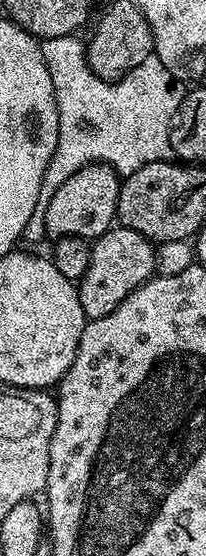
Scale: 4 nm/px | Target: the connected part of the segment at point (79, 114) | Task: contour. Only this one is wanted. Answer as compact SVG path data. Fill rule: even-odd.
M78 35L69 37L48 37L41 42L42 65L48 67L50 84L56 91L56 107L58 108L58 138L56 151L52 159L48 159L48 171L44 171L44 179L40 187L40 199L36 199L36 211L32 211L32 219L24 227L21 240L47 240L44 227L44 211L48 211L48 203L52 203L52 195L56 195L56 187L64 183L64 179L76 175L81 168L96 163L109 165L123 178L132 175L132 171L140 171L148 163L171 160L166 155L166 142L170 140L170 122L184 96L183 88L175 80L168 67L160 63L156 56L151 57L131 73L125 73L117 81L106 81L92 71L86 62L86 46Z

